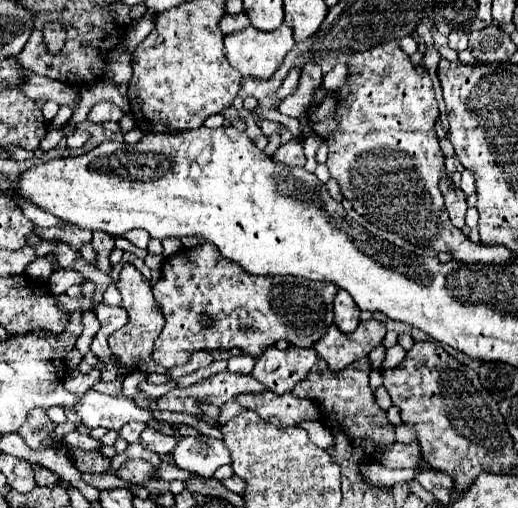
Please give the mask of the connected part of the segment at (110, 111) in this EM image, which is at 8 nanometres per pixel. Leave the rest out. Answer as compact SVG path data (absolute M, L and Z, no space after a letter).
M98 103L90 109L88 113L88 121L90 123L106 123L106 121L120 121L124 117L124 111L120 107L116 107L114 103Z

